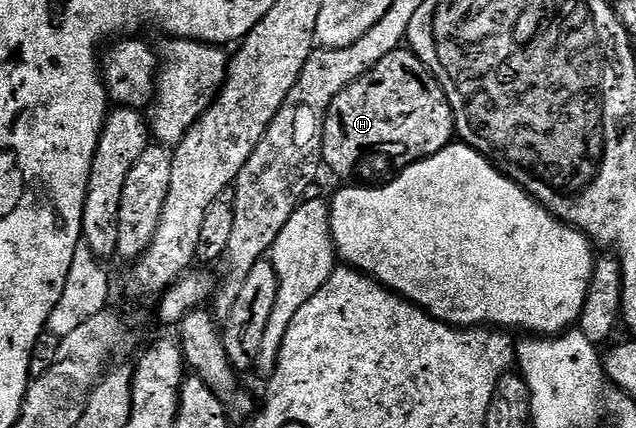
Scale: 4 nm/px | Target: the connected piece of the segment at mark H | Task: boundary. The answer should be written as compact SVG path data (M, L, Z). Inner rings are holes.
M399 48L380 60L360 80L348 84L332 100L322 125L322 160L325 169L334 174L350 174L361 162L391 162L402 168L407 163L431 158L436 152L451 145L455 137L454 117L448 100L442 95L442 85L431 74L413 50Z

